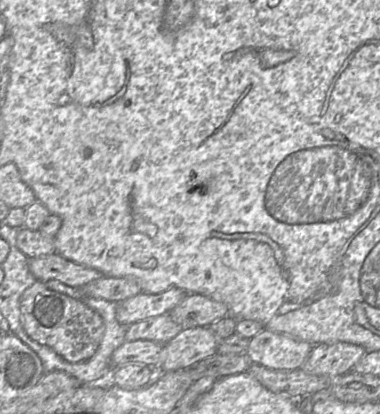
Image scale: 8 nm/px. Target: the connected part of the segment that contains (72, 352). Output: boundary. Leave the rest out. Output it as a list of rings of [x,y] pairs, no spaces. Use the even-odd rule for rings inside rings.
[[[37,280],[20,298],[20,319],[26,334],[45,345],[70,363],[91,358],[96,352],[104,333],[102,317],[83,302],[49,289]]]

